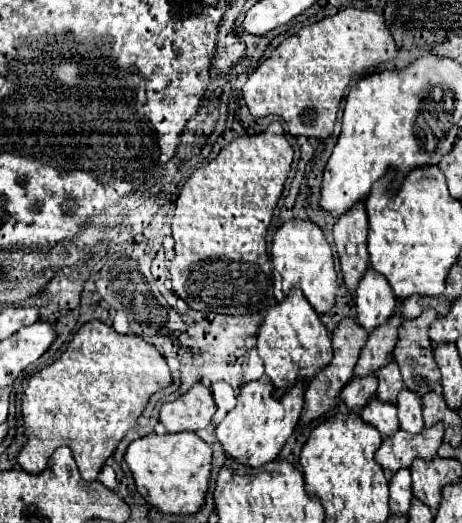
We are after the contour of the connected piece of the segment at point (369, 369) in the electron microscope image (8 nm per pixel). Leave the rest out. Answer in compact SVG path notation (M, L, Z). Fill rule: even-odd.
M397 301L397 313L389 319L389 323L377 327L369 335L369 339L367 339L367 343L359 355L359 361L355 365L355 371L353 371L355 377L363 379L371 373L375 375L381 367L385 367L385 363L391 363L393 349L397 343L397 329L403 323L399 311L401 311L401 301Z

